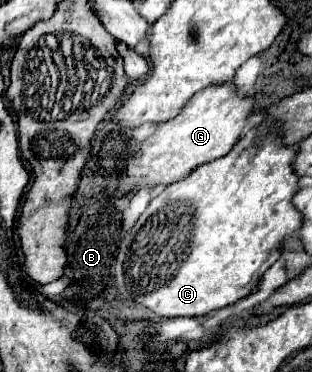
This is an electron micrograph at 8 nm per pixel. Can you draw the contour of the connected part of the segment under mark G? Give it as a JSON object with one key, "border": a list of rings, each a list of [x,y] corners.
{"border":[[[230,83],[212,85],[198,91],[188,105],[174,119],[160,123],[156,131],[126,159],[122,181],[118,183],[116,195],[124,197],[134,189],[170,185],[188,177],[198,165],[224,157],[238,141],[248,115],[252,113],[254,99],[240,97]]]}

